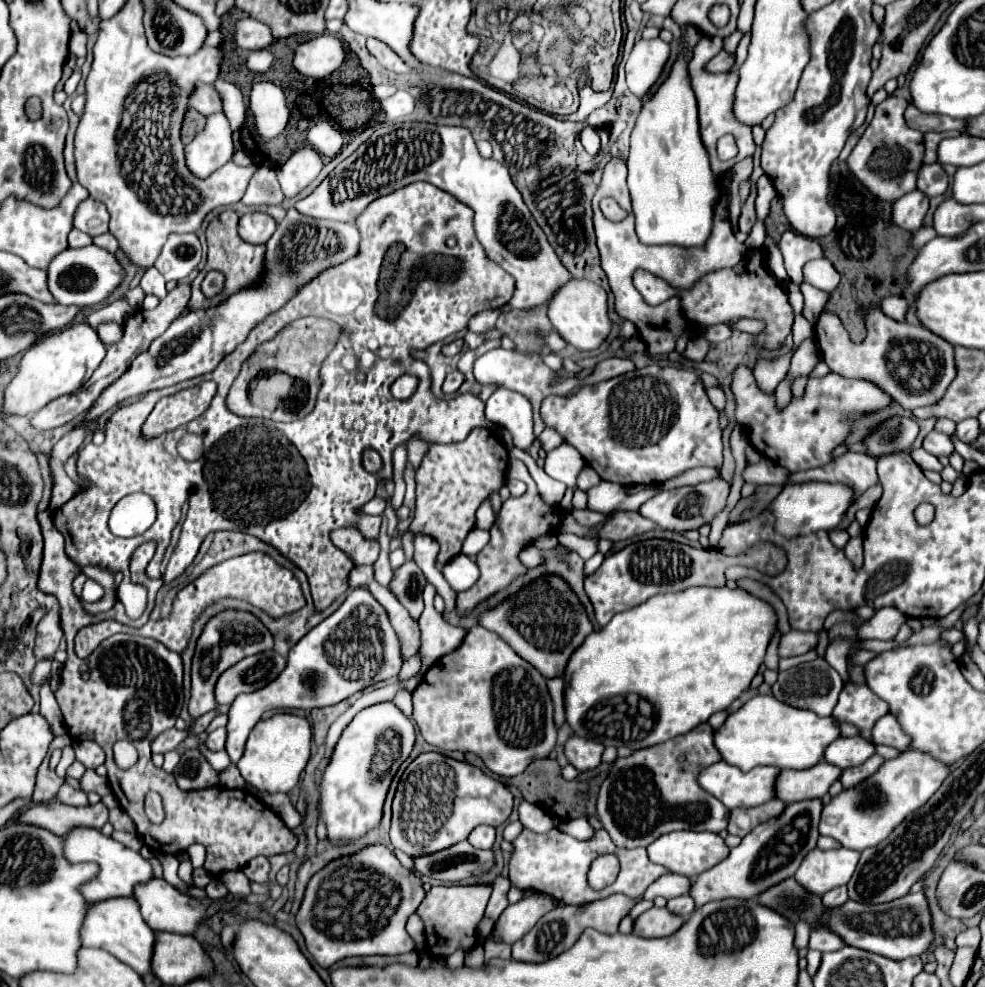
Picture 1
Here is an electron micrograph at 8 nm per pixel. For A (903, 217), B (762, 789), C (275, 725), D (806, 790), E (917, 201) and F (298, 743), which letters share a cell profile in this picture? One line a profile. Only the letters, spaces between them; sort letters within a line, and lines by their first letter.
A E
B
C F
D

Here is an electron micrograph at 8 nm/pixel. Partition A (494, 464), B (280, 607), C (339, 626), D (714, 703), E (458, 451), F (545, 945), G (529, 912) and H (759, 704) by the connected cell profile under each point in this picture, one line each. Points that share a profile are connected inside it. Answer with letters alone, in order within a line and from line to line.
A E
B
C
D
F
G
H

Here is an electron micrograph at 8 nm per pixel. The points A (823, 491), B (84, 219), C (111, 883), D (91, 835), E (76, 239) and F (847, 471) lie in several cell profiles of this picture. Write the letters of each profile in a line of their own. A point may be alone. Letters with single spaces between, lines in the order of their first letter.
A
B
C D
E
F

